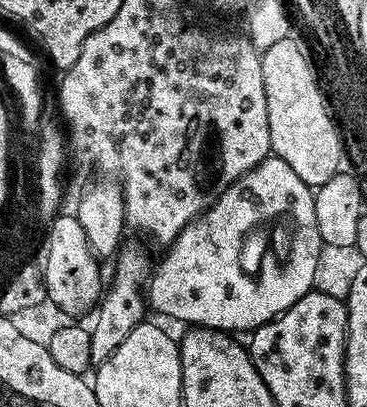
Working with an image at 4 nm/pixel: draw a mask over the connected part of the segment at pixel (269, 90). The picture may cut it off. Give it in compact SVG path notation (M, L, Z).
M291 36L284 40L276 40L276 44L272 44L272 48L261 51L262 59L262 75L264 76L264 96L268 100L268 132L270 133L270 148L273 157L284 160L284 164L288 164L288 168L292 168L292 172L296 172L296 176L300 176L300 180L304 180L304 184L311 188L323 186L328 180L332 180L332 176L339 173L343 169L342 160L344 162L343 140L338 134L338 123L334 120L334 115L328 105L328 99L322 93L322 84L318 76L317 70L314 68L311 51L308 46L302 42L297 42L297 37Z

